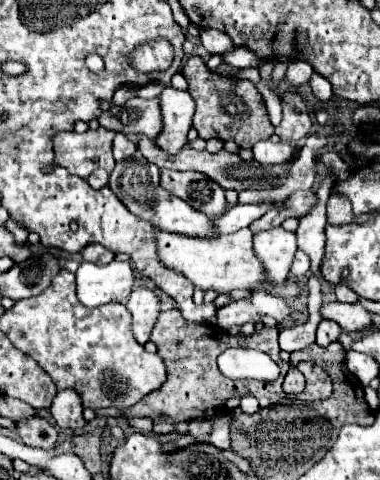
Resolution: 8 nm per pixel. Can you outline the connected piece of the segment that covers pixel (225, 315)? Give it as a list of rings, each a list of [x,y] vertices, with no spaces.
[[[254,290],[250,300],[234,300],[228,306],[222,306],[216,310],[216,320],[220,312],[220,328],[228,330],[234,324],[246,324],[250,320],[258,322],[262,316],[272,316],[276,322],[282,322],[284,318],[296,318],[304,320],[304,312],[292,310],[284,298],[266,294],[264,290]]]

